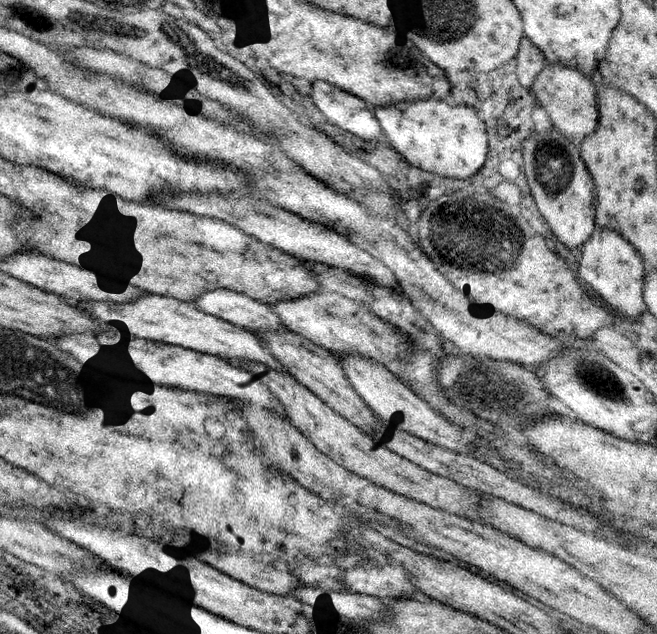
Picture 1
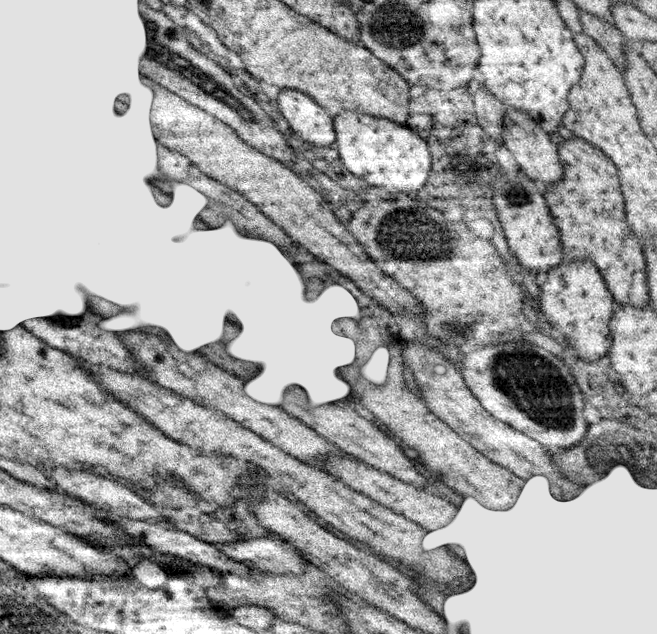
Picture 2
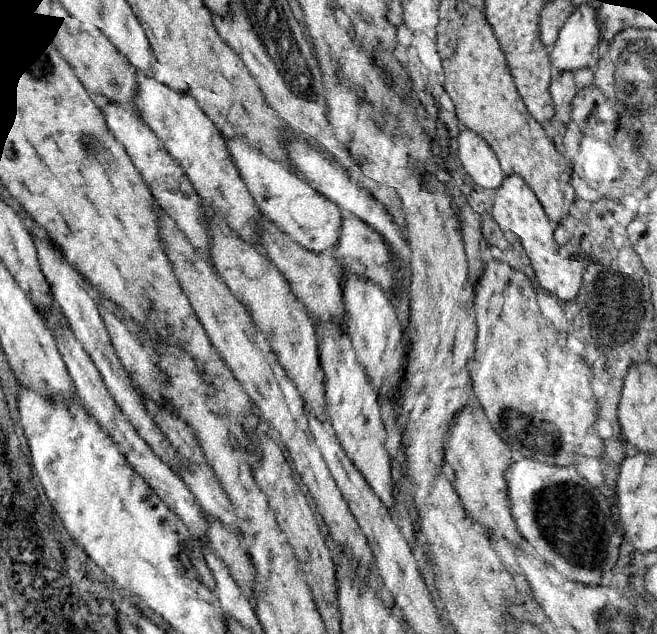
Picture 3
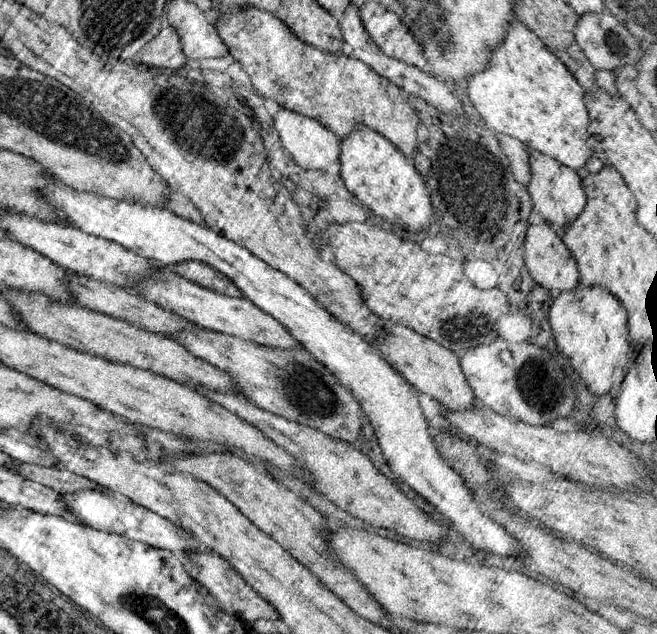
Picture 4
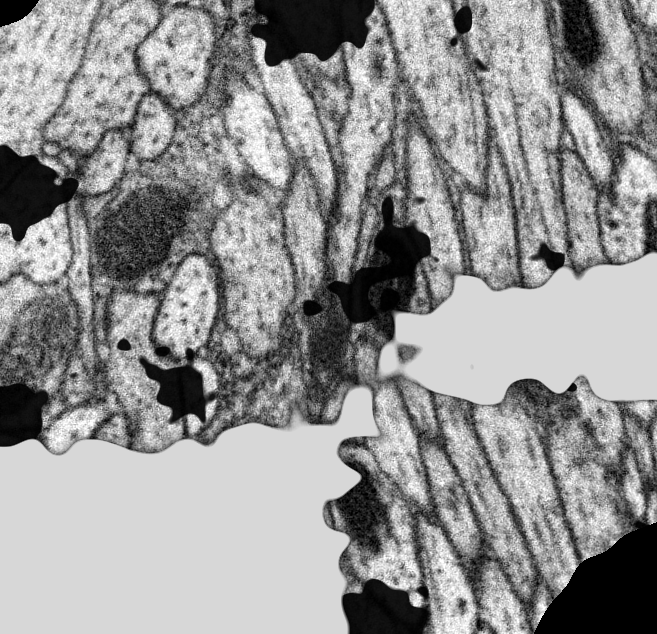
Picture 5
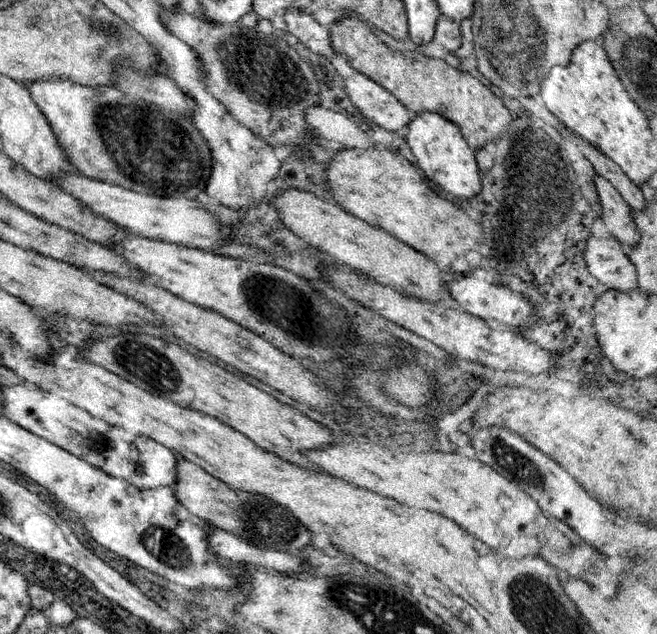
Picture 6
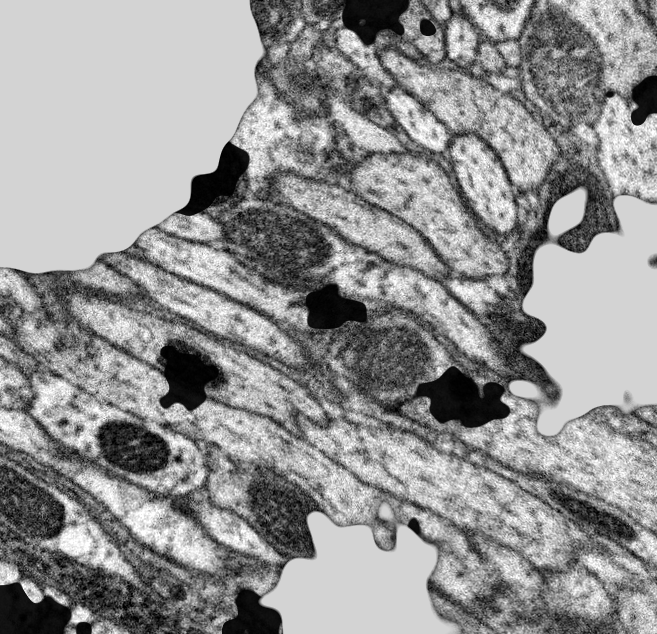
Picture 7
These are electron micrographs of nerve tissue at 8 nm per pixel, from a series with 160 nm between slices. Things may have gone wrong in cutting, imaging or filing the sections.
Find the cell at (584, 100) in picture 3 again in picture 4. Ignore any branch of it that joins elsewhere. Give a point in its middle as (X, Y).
(393, 38)

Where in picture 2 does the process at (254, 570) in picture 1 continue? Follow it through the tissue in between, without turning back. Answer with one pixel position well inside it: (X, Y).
(109, 496)

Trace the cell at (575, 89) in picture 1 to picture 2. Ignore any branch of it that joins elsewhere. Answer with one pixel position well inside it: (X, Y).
(538, 160)

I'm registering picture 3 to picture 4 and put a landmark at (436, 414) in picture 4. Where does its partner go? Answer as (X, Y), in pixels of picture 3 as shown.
(442, 476)

